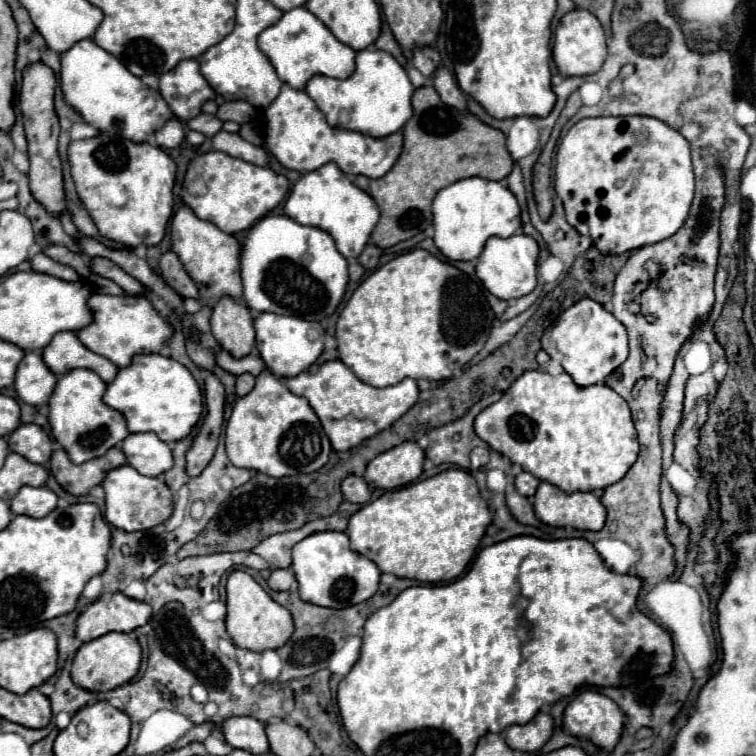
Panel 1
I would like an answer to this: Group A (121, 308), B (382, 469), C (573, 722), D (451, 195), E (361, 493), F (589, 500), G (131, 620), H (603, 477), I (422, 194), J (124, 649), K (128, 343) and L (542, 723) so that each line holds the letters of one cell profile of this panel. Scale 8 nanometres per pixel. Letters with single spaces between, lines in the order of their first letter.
A K
B
C
D
E
F
G
H
I
J
L

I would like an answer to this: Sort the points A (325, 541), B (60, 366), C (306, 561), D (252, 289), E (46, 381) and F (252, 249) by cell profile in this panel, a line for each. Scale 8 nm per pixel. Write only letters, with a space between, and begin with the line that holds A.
A C
B
D F
E

